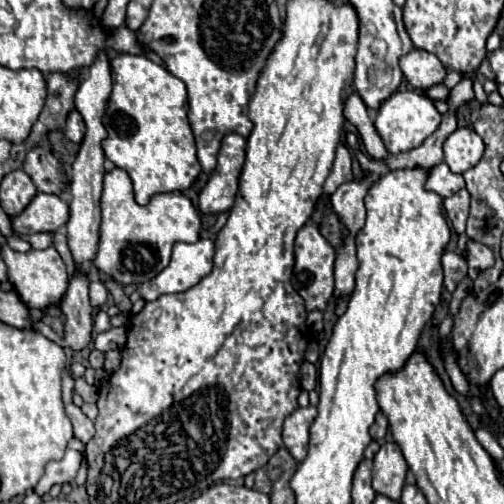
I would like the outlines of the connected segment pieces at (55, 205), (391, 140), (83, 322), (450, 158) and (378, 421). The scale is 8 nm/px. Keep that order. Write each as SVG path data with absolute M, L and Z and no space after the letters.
M35 194L23 212L11 218L11 228L17 234L55 232L69 220L69 206L55 194Z
M417 90L407 92L395 92L387 100L381 102L377 114L375 114L375 130L379 130L379 136L383 138L383 144L387 146L389 154L407 152L411 148L417 148L423 144L427 136L431 136L441 122L441 114L435 110L433 100L419 94Z
M75 270L59 306L65 314L65 338L61 340L61 346L71 350L83 350L91 342L93 330L87 274Z
M457 128L443 144L445 150L445 164L451 168L451 172L465 172L471 166L475 166L483 156L483 140L475 130Z
M379 412L379 414L375 416L375 422L373 422L373 426L369 428L369 434L371 434L373 440L385 438L385 434L387 434L387 418L385 418L383 412Z

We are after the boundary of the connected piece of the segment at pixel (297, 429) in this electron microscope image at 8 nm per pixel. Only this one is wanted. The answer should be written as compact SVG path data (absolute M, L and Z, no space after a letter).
M315 406L307 408L297 408L285 422L283 426L283 444L291 452L291 456L301 462L307 456L307 446L309 446L309 428L311 422L317 416Z

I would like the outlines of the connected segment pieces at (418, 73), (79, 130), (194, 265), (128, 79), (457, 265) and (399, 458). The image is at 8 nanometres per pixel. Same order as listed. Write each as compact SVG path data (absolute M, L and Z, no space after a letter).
M413 48L409 54L405 54L399 60L399 68L407 78L407 82L419 90L441 84L447 74L447 68L441 64L441 60L435 54L419 48Z
M71 110L69 116L67 116L67 124L65 124L65 136L71 140L71 142L81 142L83 136L85 136L85 124L83 124L83 118L77 110Z
M203 238L195 244L179 242L173 246L169 266L159 272L153 280L139 286L145 300L157 300L163 294L183 292L205 278L213 268L213 242Z
M117 54L111 60L111 78L113 90L107 102L107 114L103 116L103 126L107 130L107 138L103 140L105 156L121 170L125 170L133 182L135 200L139 204L147 204L151 196L163 192L183 192L201 172L201 164L195 156L195 140L187 118L187 90L185 84L175 78L167 68L151 62L145 56L135 54Z
M445 252L443 258L443 270L445 270L445 288L447 292L453 292L457 284L467 276L467 262L463 256L455 252Z
M385 442L373 458L373 488L375 492L399 500L405 486L407 462L395 442Z

